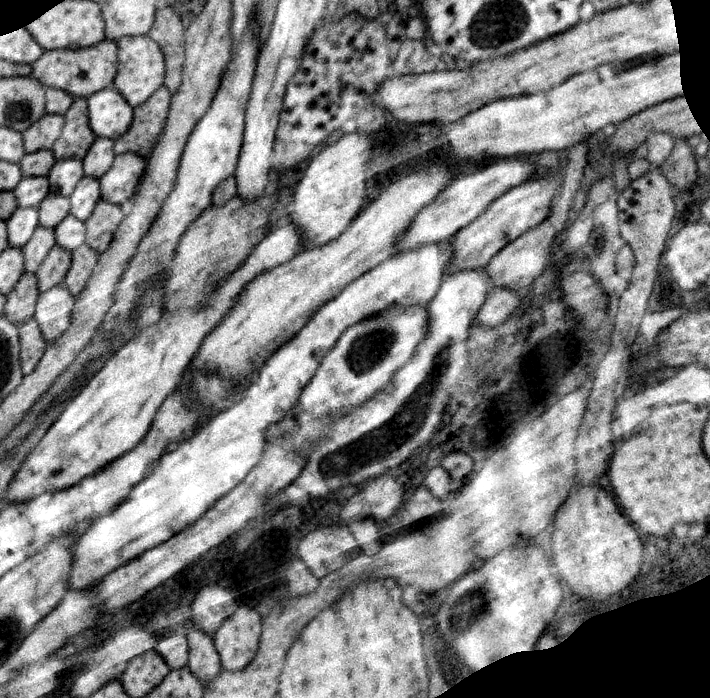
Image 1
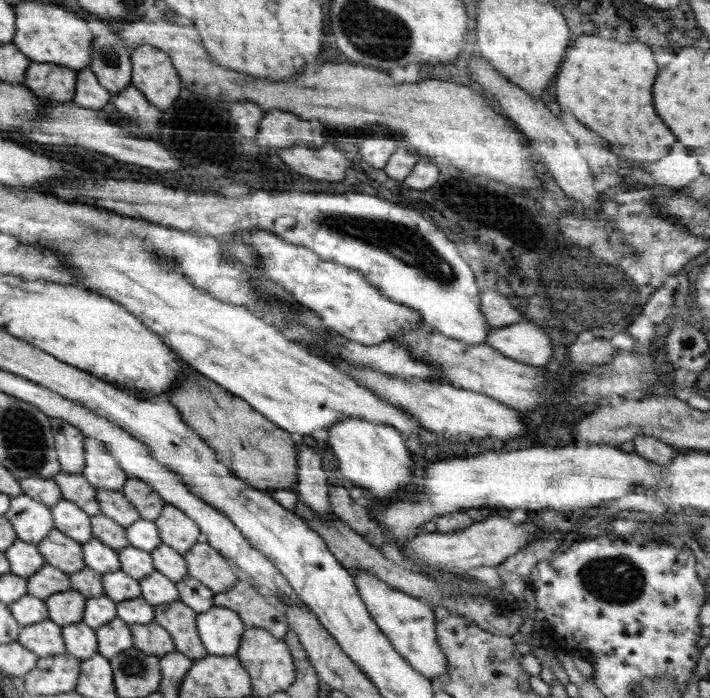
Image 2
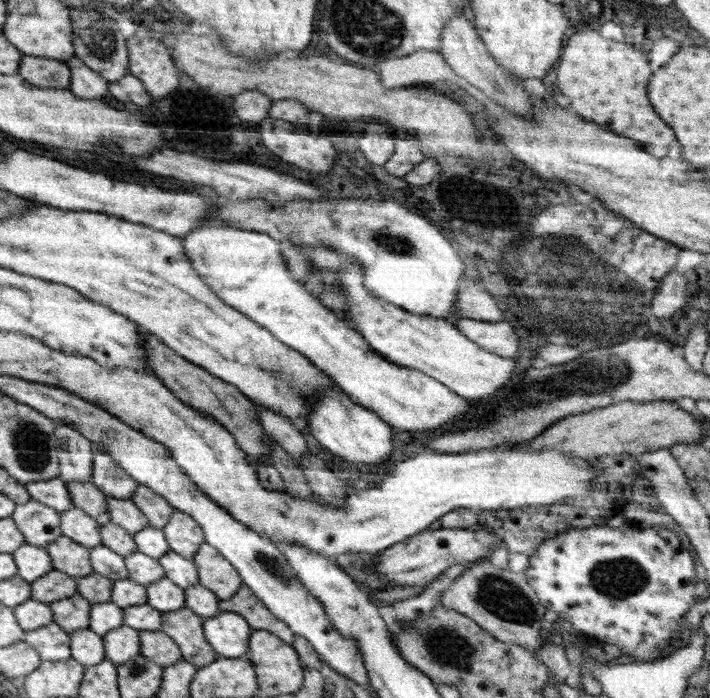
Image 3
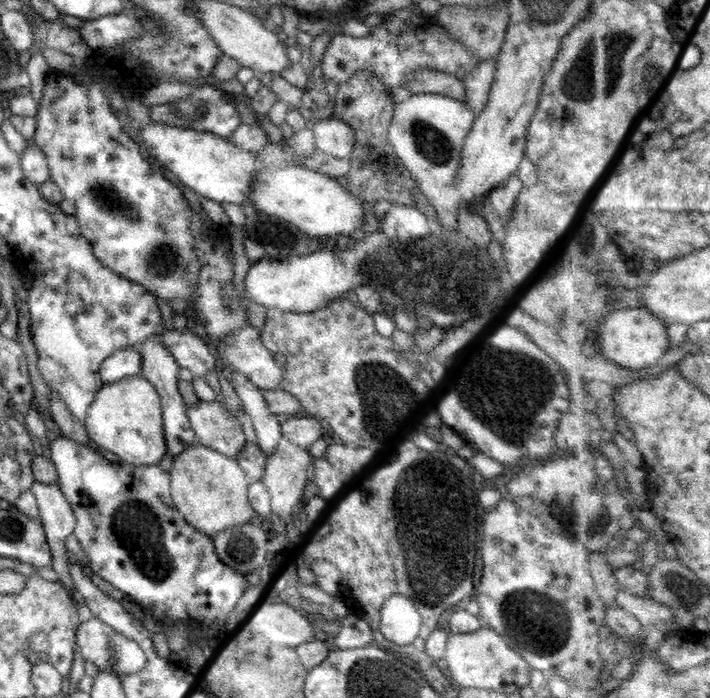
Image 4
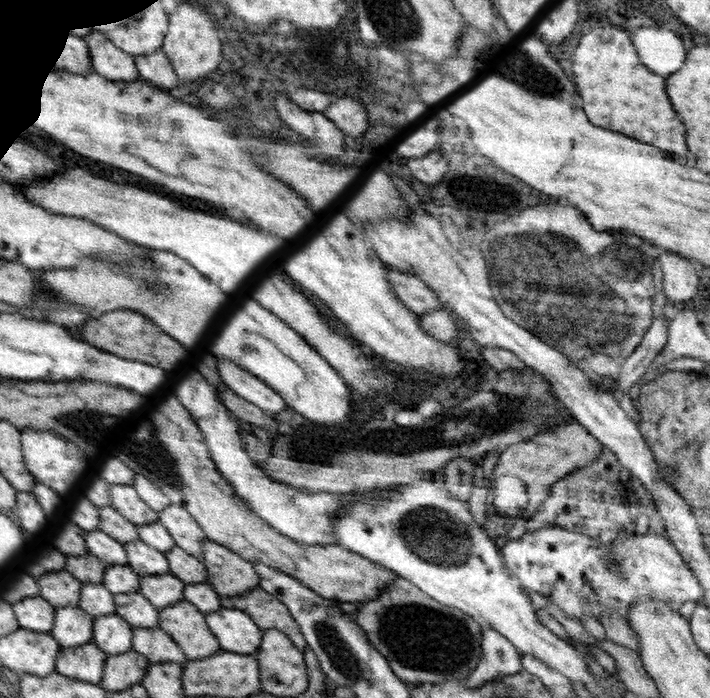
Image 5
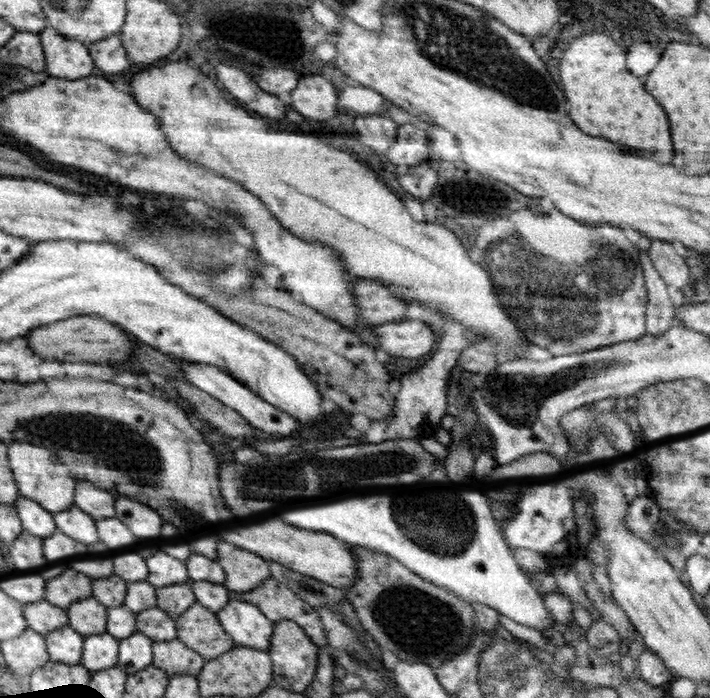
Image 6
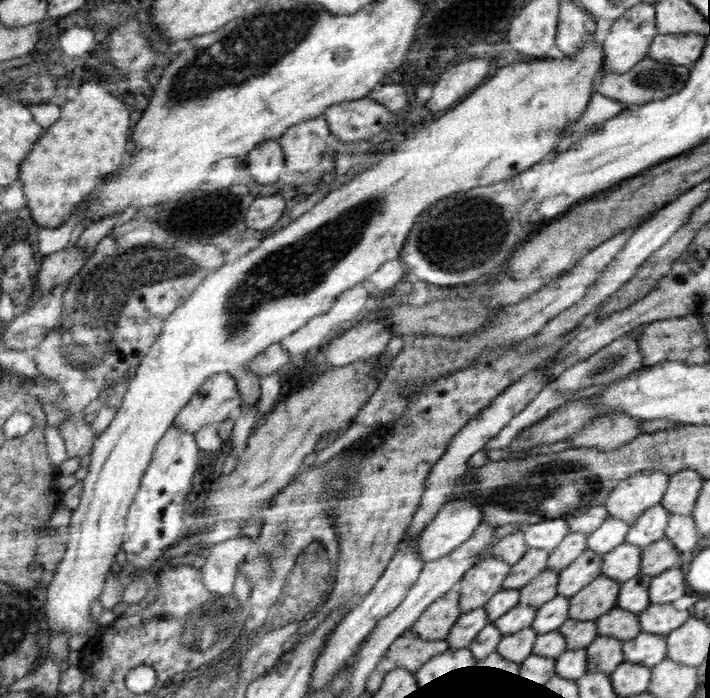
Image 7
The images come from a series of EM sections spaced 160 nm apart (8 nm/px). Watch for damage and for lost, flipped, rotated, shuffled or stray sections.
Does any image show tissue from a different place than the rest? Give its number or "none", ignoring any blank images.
4

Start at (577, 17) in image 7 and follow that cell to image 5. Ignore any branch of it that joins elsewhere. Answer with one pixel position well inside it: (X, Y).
(156, 70)

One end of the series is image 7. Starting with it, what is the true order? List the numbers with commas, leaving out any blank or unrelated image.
7, 6, 5, 3, 2, 1

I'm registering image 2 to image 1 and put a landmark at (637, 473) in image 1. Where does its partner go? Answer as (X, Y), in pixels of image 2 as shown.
(588, 108)

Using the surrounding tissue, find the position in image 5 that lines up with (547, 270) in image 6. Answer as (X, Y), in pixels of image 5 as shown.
(554, 266)

